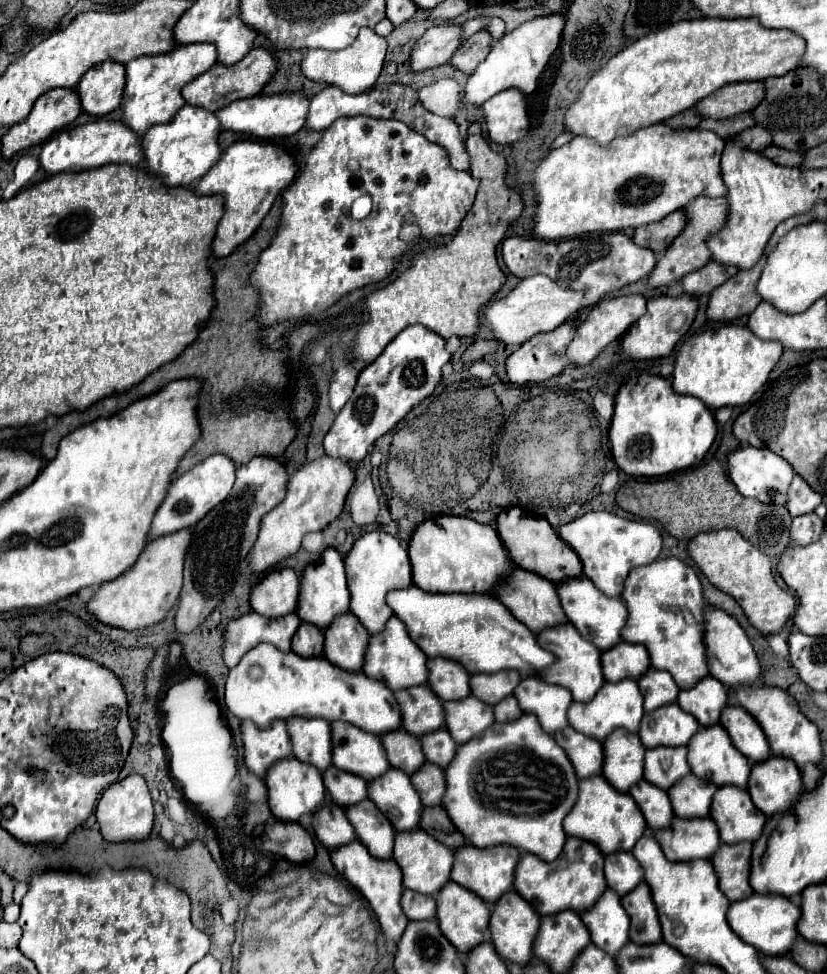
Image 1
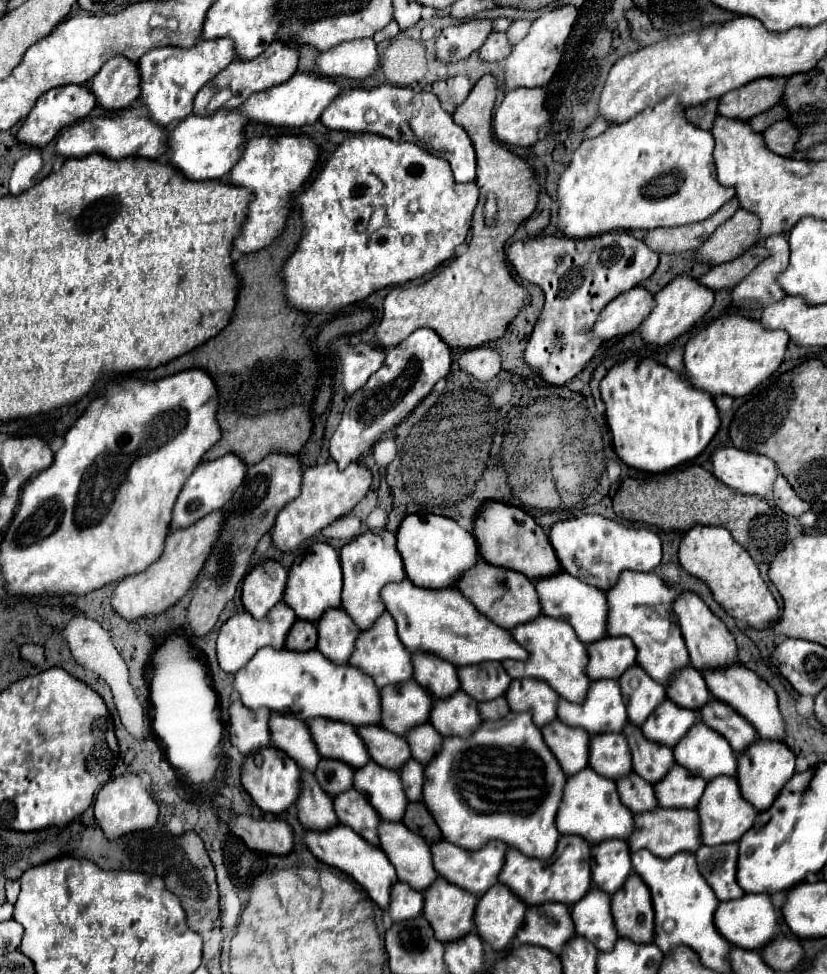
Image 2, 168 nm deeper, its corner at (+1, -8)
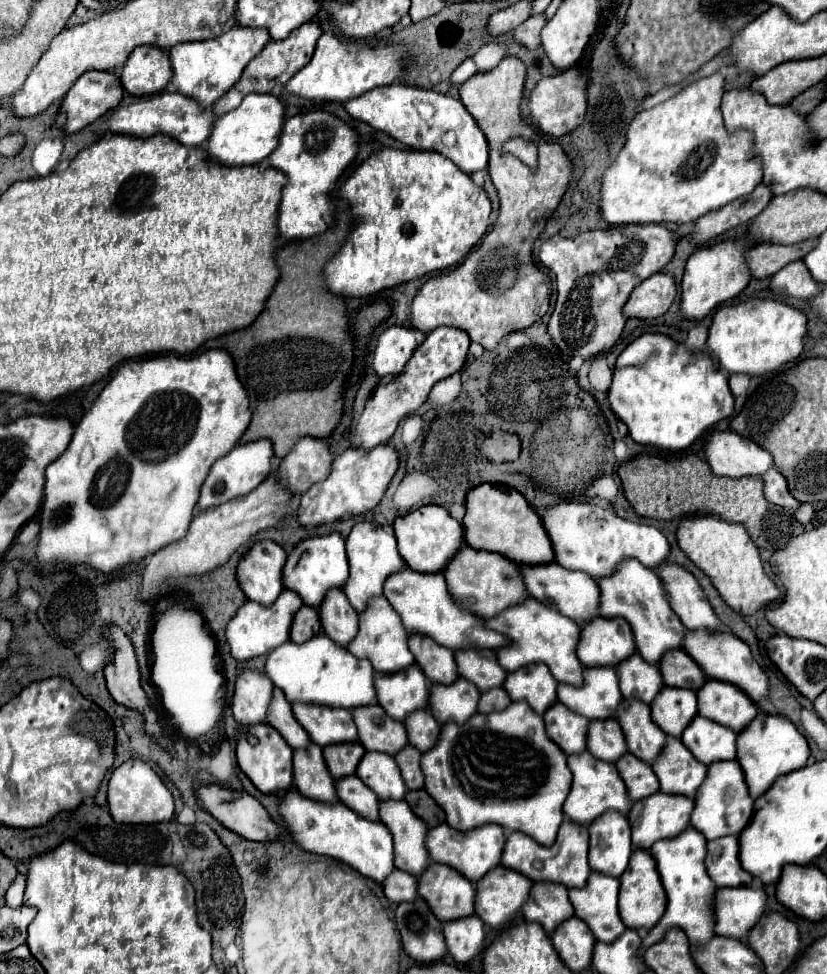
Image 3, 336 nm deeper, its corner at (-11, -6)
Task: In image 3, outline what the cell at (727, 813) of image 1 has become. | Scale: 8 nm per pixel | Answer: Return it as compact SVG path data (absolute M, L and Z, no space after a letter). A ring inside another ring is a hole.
M723 760L715 762L707 770L707 780L699 786L699 792L695 794L695 808L691 812L691 826L699 830L707 840L715 840L719 836L739 836L739 832L747 826L747 822L753 816L753 798L747 792L747 784L743 778L743 772L735 760ZM731 788L735 794L729 804L725 804L723 796L725 790Z

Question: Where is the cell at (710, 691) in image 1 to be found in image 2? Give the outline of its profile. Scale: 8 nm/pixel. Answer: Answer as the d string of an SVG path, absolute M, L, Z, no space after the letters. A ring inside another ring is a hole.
M687 666L687 670L675 678L675 686L667 688L667 698L681 708L701 712L701 708L711 700L711 692L705 684L703 674L699 674L699 670L693 666Z

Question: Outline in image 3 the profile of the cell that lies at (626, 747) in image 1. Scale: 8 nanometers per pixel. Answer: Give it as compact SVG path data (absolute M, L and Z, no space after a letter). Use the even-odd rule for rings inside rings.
M589 720L587 728L587 750L605 762L615 762L627 754L625 736L619 724L611 720Z

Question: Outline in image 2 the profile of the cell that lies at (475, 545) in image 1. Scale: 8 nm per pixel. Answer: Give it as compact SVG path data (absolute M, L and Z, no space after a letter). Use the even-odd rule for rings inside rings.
M437 514L407 516L397 530L397 548L401 550L407 578L415 586L431 590L453 588L467 570L475 568L477 562L481 562L475 536L469 530L463 530L455 520Z

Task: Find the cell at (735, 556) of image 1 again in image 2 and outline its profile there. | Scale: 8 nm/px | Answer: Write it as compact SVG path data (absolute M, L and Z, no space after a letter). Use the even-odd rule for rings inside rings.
M693 526L679 546L679 562L685 572L703 580L713 598L737 620L745 620L755 630L767 630L779 620L779 606L763 582L755 560L749 552L739 546L725 528L715 526Z

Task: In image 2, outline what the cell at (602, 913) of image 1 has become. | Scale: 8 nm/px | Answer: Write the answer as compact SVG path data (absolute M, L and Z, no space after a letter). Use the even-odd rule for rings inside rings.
M597 886L587 898L583 898L583 902L579 902L579 906L571 906L569 912L575 922L575 932L593 942L601 952L611 950L619 940L611 916L611 898Z

